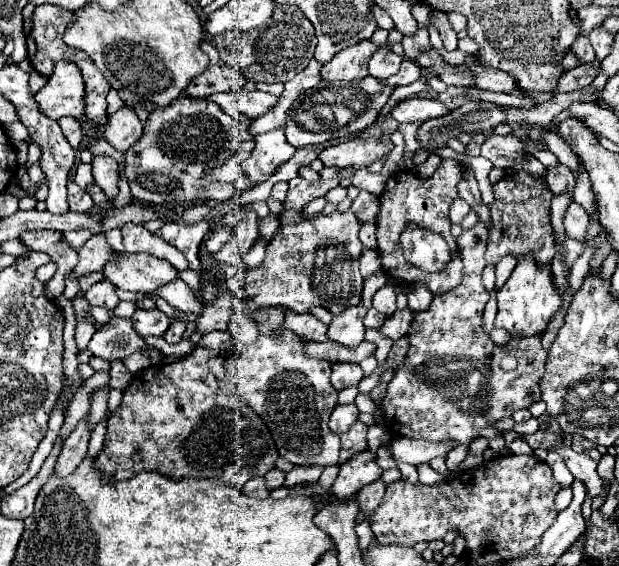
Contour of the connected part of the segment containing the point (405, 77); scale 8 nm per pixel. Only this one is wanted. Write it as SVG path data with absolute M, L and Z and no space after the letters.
M405 58L405 60L401 62L401 68L399 68L399 72L397 72L395 76L387 78L387 80L385 80L385 84L389 84L389 86L411 84L411 82L413 82L413 80L417 80L419 76L421 76L421 66L419 66L415 60L409 60L409 58Z

